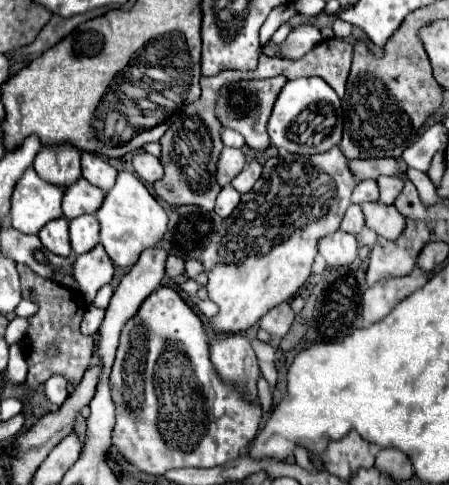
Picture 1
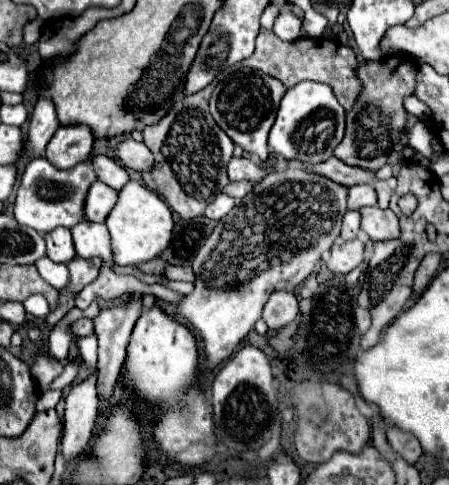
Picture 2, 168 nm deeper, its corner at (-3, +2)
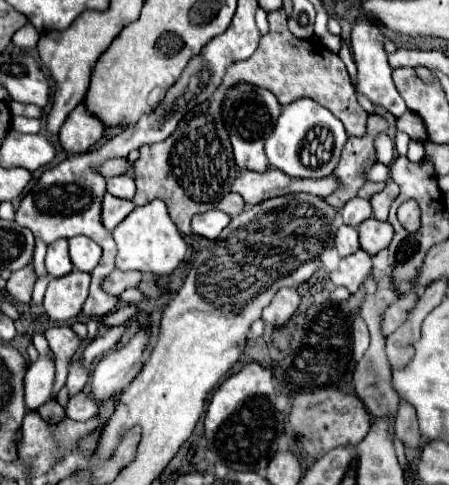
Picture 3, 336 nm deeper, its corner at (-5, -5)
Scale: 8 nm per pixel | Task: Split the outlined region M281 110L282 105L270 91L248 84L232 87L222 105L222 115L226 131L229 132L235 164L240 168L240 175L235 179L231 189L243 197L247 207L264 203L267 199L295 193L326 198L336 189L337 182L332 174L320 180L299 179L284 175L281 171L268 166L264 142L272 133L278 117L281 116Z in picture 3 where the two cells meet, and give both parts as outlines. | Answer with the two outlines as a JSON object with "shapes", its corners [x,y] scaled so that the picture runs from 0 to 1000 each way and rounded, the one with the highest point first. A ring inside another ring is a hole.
{"shapes":[[[[537,173],[517,179],[494,216],[494,237],[503,270],[517,297],[523,338],[535,351],[568,353],[586,357],[595,353],[597,328],[590,320],[588,293],[595,280],[606,274],[626,239],[628,216],[601,188],[584,179],[566,179],[552,173]]],[[[597,344],[586,357],[535,351],[535,361],[523,369],[514,390],[517,396],[537,402],[548,425],[557,427],[588,419],[595,410],[657,398],[726,408],[746,394],[748,384],[751,375],[739,359],[713,371],[666,369]]]]}

